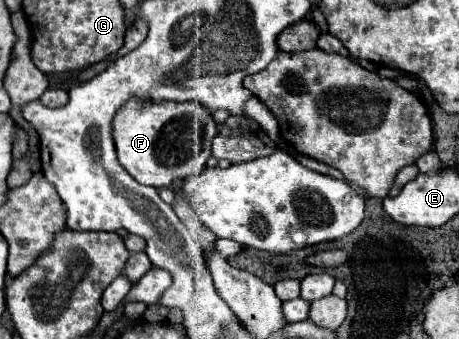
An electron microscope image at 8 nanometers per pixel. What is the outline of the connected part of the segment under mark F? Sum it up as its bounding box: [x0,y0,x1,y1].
[112,98,218,188]

